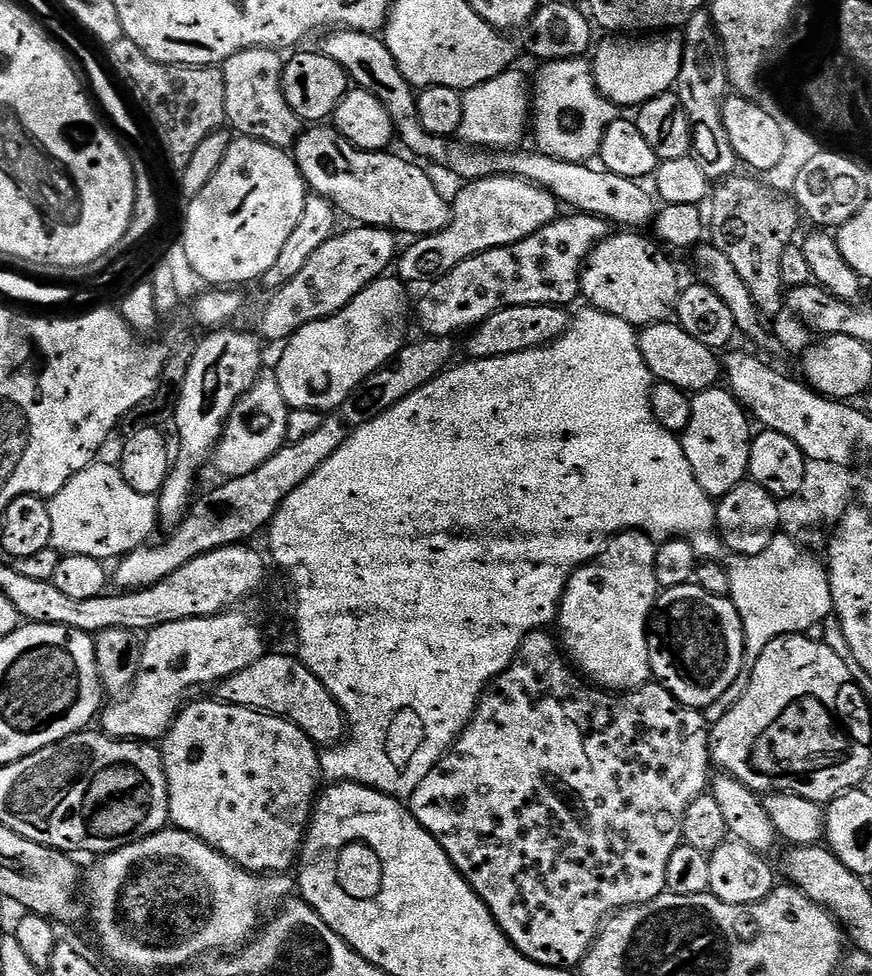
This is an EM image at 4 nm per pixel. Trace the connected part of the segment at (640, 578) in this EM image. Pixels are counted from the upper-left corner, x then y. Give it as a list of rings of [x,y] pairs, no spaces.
[[[620,532],[608,541],[608,545],[591,562],[582,565],[568,579],[568,584],[564,588],[564,597],[560,599],[558,613],[561,636],[559,639],[562,641],[563,651],[570,657],[571,663],[593,685],[601,689],[611,690],[616,694],[632,692],[653,679],[652,663],[648,653],[648,622],[652,609],[656,607],[658,595],[658,585],[654,578],[657,547],[657,541],[651,540],[644,532]]]

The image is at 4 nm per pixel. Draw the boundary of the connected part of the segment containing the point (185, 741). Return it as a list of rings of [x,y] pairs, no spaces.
[[[215,698],[196,700],[193,704],[185,703],[176,713],[175,720],[172,721],[167,734],[162,738],[162,755],[168,779],[168,818],[181,832],[189,832],[191,836],[197,836],[199,840],[206,842],[214,850],[218,850],[223,856],[234,861],[239,868],[245,868],[248,872],[284,874],[289,871],[288,867],[291,864],[293,867],[297,863],[308,830],[308,822],[312,819],[312,810],[322,788],[318,746],[301,728],[294,726],[289,720],[271,716],[269,712],[259,712],[246,706],[224,704]]]

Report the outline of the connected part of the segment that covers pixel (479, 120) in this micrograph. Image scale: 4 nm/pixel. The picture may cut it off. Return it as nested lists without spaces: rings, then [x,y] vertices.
[[[509,70],[490,82],[463,93],[462,126],[458,136],[469,146],[487,146],[492,150],[512,150],[530,128],[530,80],[517,70]]]

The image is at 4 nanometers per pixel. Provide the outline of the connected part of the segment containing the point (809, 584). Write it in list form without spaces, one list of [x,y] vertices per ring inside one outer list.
[[[778,534],[770,546],[762,550],[762,554],[733,555],[732,561],[727,561],[730,574],[728,596],[738,610],[744,627],[744,661],[738,670],[738,678],[730,682],[726,694],[722,694],[722,698],[714,698],[714,702],[702,710],[709,725],[718,723],[734,707],[738,698],[746,694],[754,666],[762,650],[770,646],[774,638],[807,633],[812,630],[808,628],[822,625],[828,616],[833,615],[827,567],[821,561],[819,564],[806,549],[799,548],[790,537]]]

